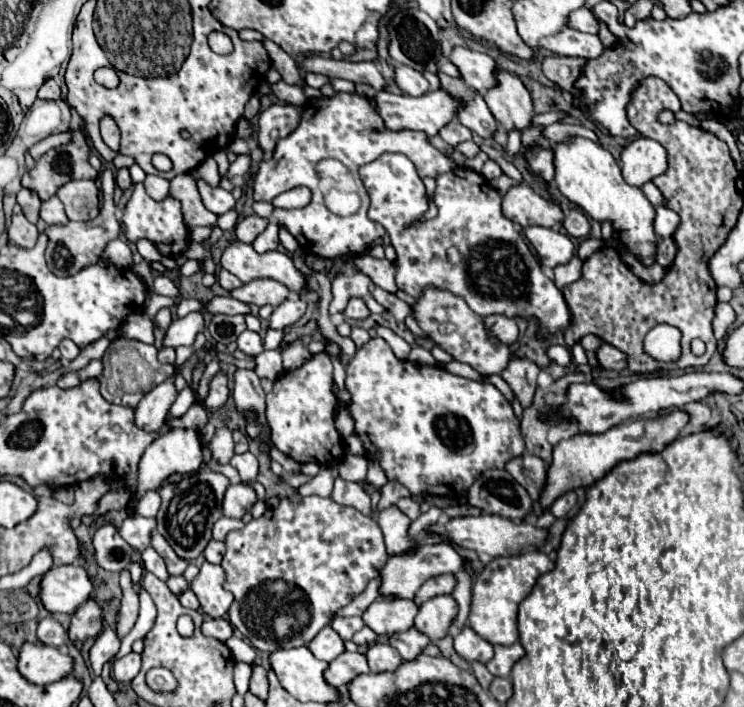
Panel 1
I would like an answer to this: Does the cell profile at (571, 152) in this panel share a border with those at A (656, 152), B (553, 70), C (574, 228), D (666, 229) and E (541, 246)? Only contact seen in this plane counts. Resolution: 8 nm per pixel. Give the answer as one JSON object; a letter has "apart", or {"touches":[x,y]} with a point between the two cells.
{"A":{"touches":[624,178]},"B":"apart","C":{"touches":[582,210]},"D":{"touches":[652,223]},"E":"apart"}

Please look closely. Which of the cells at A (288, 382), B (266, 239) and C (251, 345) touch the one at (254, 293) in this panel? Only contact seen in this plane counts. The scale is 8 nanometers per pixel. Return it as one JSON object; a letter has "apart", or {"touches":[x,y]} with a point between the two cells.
{"A":"apart","B":"apart","C":"apart"}

